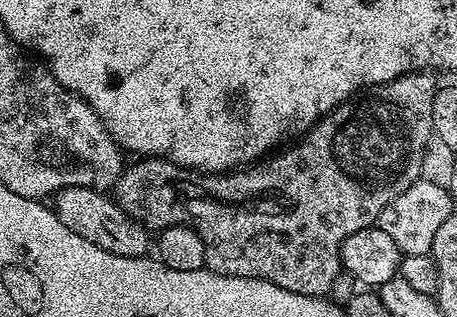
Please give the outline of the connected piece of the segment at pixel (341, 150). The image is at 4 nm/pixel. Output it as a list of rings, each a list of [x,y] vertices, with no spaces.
[[[413,71],[403,73],[398,79],[388,81],[384,85],[374,85],[370,89],[365,89],[359,95],[343,101],[337,109],[332,109],[321,117],[307,133],[295,142],[297,145],[293,149],[288,149],[285,153],[277,152],[259,163],[249,163],[227,173],[201,173],[198,169],[183,169],[181,165],[176,164],[175,160],[169,159],[167,156],[145,156],[143,159],[133,160],[136,162],[133,165],[131,162],[116,181],[114,200],[149,231],[159,231],[171,225],[188,225],[194,231],[198,231],[198,235],[202,235],[202,243],[206,243],[206,268],[210,273],[227,277],[253,277],[274,283],[286,291],[294,291],[298,295],[327,298],[331,294],[328,292],[336,285],[336,276],[341,276],[342,273],[340,264],[342,243],[346,243],[346,239],[350,239],[350,235],[354,235],[354,231],[373,228],[379,222],[384,208],[395,197],[402,195],[402,191],[406,191],[406,187],[421,180],[420,168],[424,165],[424,152],[427,151],[428,144],[433,144],[434,141],[430,114],[438,88],[436,77],[437,74],[432,71]]]

